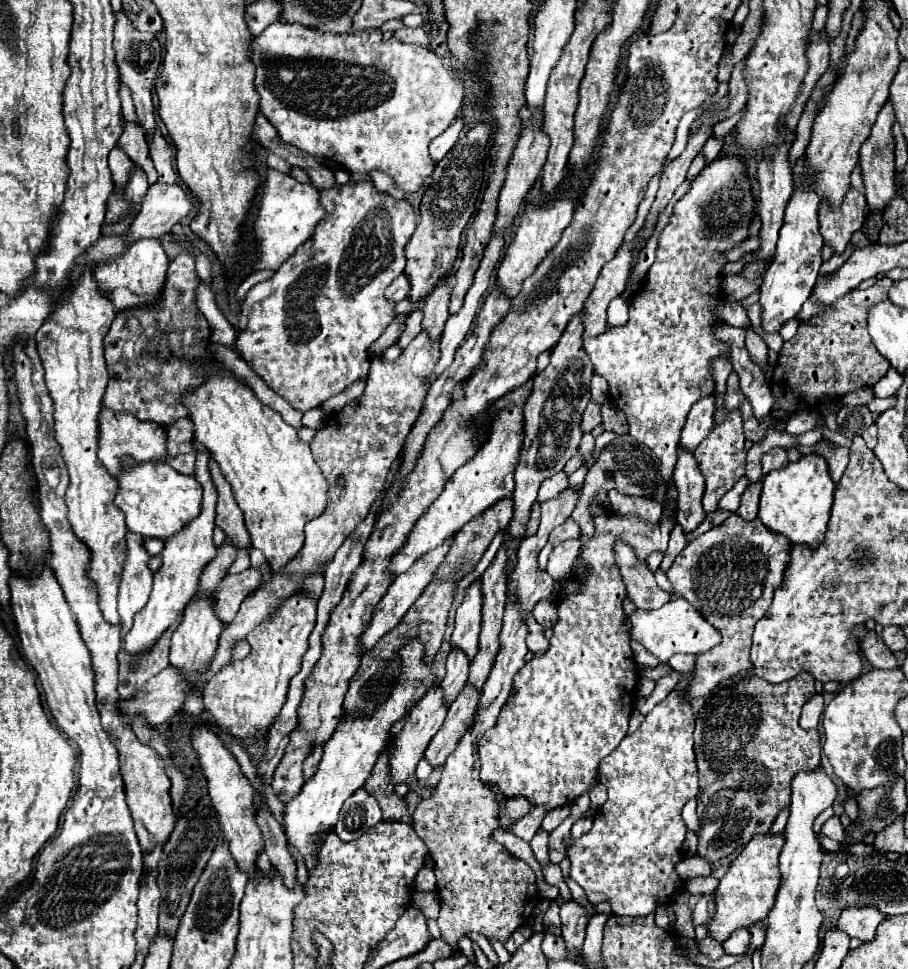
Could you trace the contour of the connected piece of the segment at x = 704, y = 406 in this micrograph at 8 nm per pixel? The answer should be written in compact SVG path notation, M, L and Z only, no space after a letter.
M714 394L700 398L690 408L690 414L686 418L686 424L682 428L682 438L680 438L680 444L686 450L694 450L698 446L698 442L702 442L702 438L706 438L706 434L712 430L714 410L716 410L716 396Z

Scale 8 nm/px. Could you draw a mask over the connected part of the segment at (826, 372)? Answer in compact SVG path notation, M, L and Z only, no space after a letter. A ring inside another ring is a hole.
M880 278L872 288L868 290L852 290L826 314L814 318L814 322L800 324L798 332L792 340L784 342L778 364L774 368L774 376L770 380L772 394L776 398L774 410L766 424L758 424L756 418L752 418L750 404L742 404L742 420L744 420L744 436L752 442L760 440L766 426L776 426L778 430L784 430L786 420L792 412L814 408L810 404L818 404L824 396L840 398L846 392L860 390L866 386L874 386L892 366L882 354L876 350L866 326L868 326L868 312L878 302L888 300L888 290L892 286L890 278ZM798 404L798 406L796 406Z

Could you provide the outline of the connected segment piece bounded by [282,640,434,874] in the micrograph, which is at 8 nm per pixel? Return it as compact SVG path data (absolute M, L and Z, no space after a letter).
M418 640L406 644L400 650L400 658L404 658L404 668L402 668L402 678L396 680L392 694L384 704L374 710L370 718L352 718L348 716L332 734L332 738L324 744L324 756L320 760L320 766L314 774L314 778L306 780L302 790L290 798L284 804L284 834L288 838L288 846L296 848L296 852L304 858L308 874L316 868L318 864L318 846L322 834L330 832L336 822L340 808L346 798L350 798L358 788L364 786L366 778L370 776L370 770L384 748L388 740L388 730L390 726L404 716L404 712L410 708L412 702L418 702L430 686L434 686L434 670L424 664L424 650Z

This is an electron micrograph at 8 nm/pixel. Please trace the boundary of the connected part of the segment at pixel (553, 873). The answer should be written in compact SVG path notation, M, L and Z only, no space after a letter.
M548 862L548 864L540 866L540 868L542 868L542 874L544 874L544 880L546 880L548 884L558 886L558 888L560 888L562 898L564 898L564 900L568 900L570 890L568 890L568 886L566 886L566 882L564 882L564 876L562 876L560 866L558 866L558 864L554 864L554 862Z

